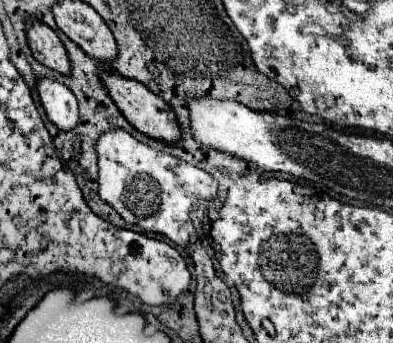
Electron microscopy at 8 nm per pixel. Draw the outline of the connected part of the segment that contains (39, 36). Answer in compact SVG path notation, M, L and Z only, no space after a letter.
M30 22L28 44L30 44L32 56L40 64L44 64L46 68L52 68L54 72L60 72L62 76L72 74L70 56L50 26L44 26L42 22Z

